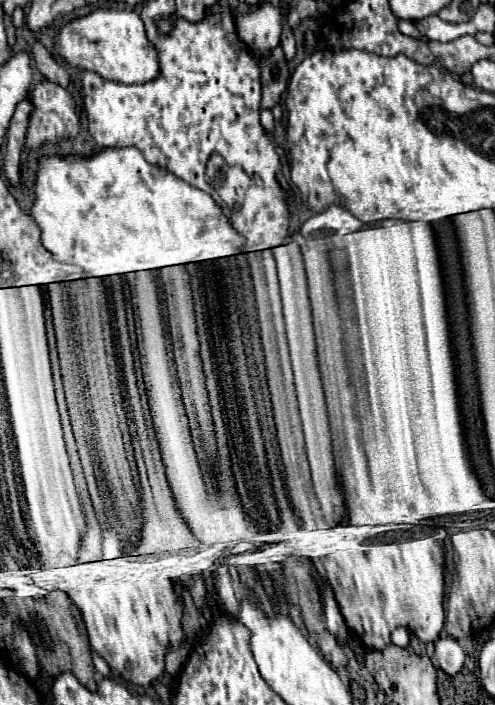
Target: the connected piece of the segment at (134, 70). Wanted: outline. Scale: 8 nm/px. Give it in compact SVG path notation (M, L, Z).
M97 9L81 19L75 19L59 31L57 51L67 63L79 69L95 71L103 79L119 81L125 85L149 83L157 79L161 71L159 51L147 39L143 21L137 11Z

